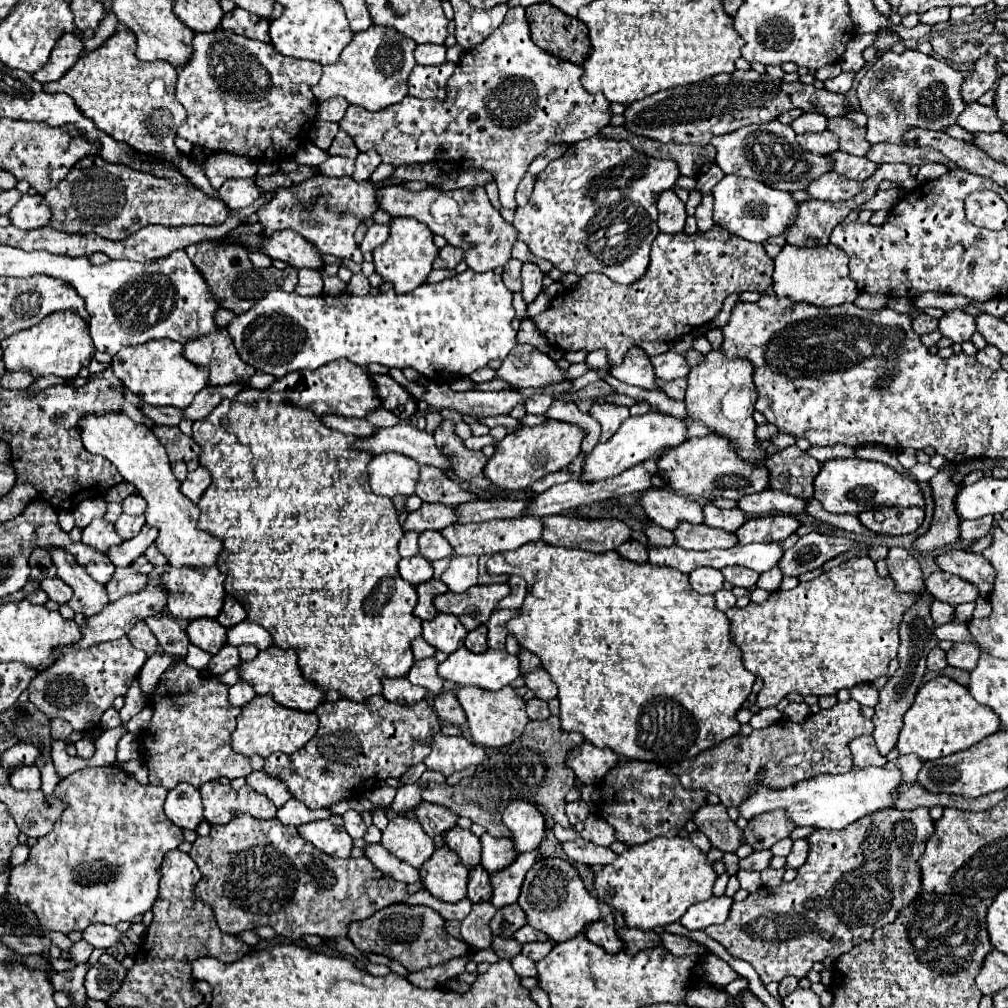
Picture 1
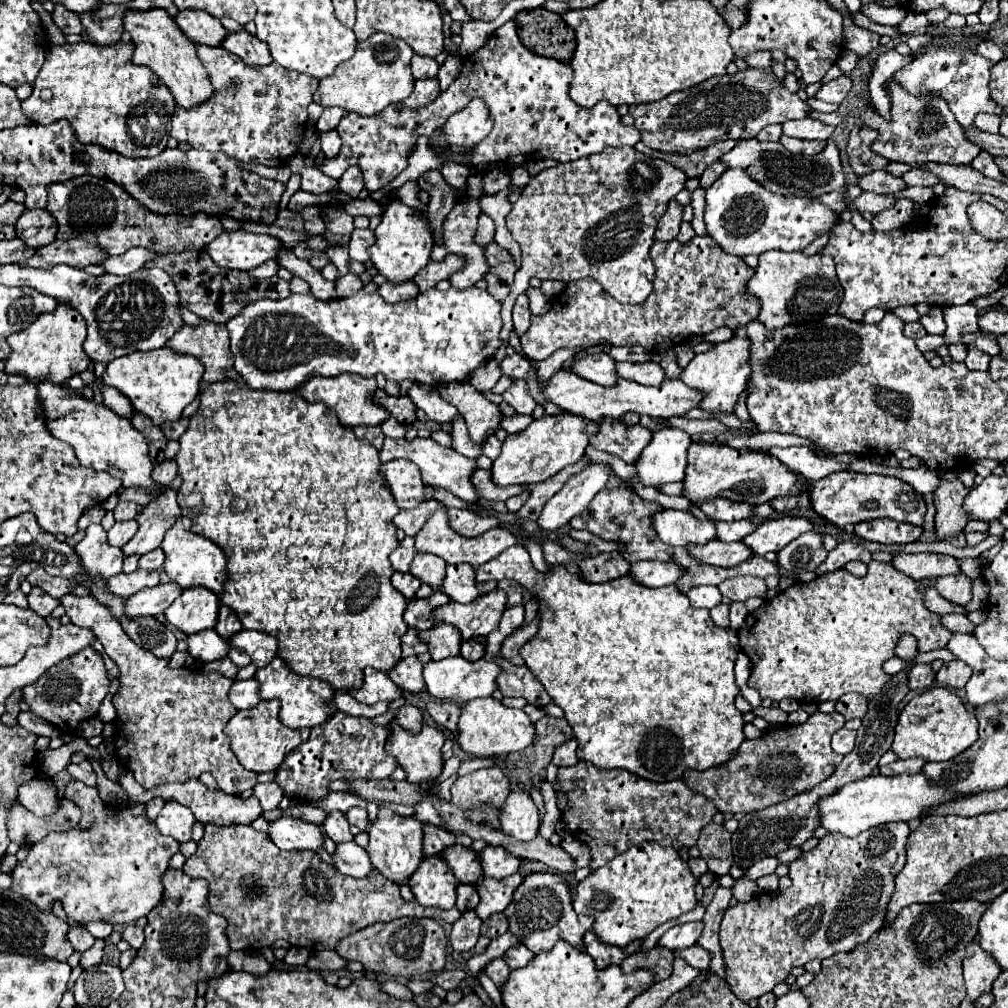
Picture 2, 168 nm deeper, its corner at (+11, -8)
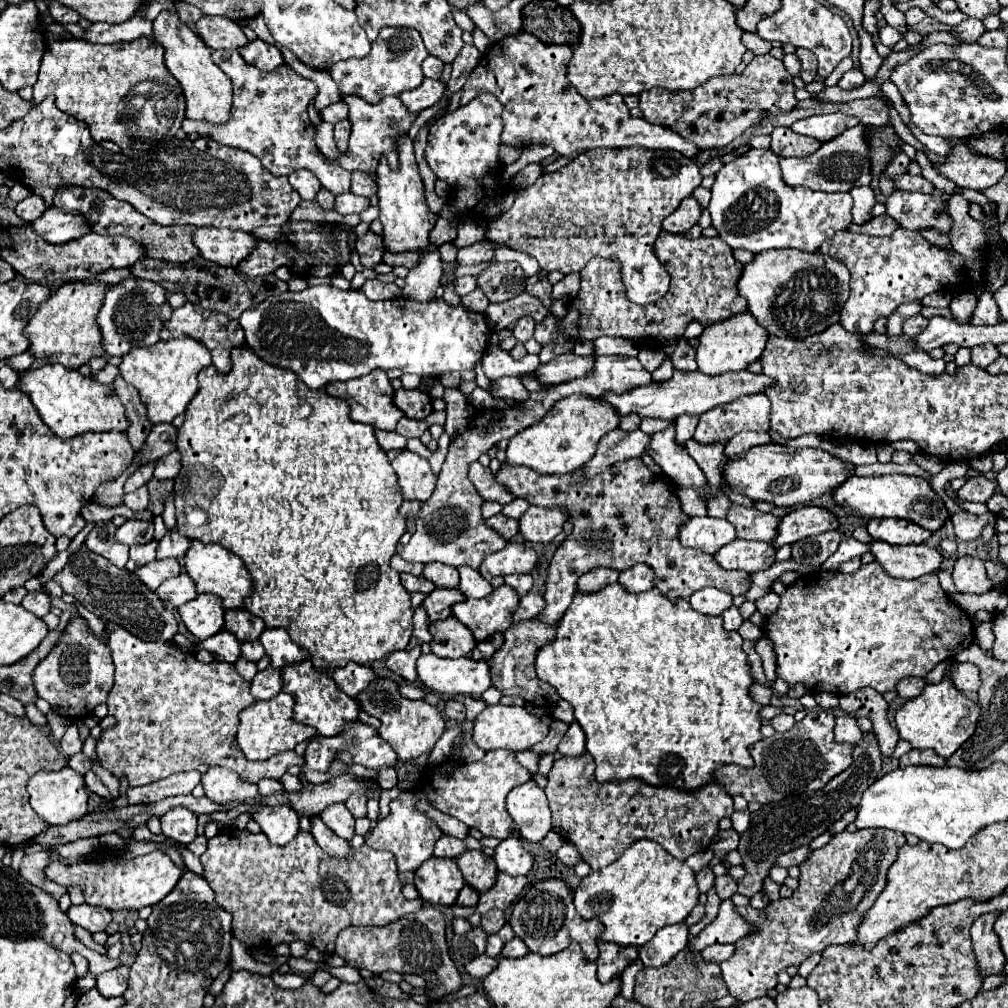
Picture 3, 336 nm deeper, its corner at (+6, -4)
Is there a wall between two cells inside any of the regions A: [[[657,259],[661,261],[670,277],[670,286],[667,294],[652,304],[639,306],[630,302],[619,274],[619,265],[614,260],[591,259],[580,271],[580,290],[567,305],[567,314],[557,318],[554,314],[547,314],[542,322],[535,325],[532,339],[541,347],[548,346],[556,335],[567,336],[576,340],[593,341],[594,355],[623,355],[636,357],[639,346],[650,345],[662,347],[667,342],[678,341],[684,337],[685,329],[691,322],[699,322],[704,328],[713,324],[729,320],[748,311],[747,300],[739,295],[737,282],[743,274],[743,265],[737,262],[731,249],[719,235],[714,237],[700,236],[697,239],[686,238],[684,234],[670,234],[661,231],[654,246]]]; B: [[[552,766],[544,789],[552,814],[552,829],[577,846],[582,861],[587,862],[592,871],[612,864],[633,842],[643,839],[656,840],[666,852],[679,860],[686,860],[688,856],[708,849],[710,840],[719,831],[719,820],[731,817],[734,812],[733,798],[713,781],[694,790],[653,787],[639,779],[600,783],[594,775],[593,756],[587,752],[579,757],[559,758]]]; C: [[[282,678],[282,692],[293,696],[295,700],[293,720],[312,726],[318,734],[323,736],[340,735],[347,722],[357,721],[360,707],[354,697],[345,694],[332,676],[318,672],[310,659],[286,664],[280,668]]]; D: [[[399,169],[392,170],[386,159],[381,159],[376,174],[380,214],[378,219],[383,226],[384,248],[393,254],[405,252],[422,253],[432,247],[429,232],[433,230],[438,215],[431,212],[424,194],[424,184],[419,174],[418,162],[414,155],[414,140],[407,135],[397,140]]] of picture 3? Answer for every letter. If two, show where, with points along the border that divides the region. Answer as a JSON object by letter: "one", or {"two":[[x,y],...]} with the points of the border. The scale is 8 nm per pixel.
{"A":{"two":[[593,341],[600,335],[611,335],[630,339],[639,345]]},"B":"one","C":"one","D":"one"}

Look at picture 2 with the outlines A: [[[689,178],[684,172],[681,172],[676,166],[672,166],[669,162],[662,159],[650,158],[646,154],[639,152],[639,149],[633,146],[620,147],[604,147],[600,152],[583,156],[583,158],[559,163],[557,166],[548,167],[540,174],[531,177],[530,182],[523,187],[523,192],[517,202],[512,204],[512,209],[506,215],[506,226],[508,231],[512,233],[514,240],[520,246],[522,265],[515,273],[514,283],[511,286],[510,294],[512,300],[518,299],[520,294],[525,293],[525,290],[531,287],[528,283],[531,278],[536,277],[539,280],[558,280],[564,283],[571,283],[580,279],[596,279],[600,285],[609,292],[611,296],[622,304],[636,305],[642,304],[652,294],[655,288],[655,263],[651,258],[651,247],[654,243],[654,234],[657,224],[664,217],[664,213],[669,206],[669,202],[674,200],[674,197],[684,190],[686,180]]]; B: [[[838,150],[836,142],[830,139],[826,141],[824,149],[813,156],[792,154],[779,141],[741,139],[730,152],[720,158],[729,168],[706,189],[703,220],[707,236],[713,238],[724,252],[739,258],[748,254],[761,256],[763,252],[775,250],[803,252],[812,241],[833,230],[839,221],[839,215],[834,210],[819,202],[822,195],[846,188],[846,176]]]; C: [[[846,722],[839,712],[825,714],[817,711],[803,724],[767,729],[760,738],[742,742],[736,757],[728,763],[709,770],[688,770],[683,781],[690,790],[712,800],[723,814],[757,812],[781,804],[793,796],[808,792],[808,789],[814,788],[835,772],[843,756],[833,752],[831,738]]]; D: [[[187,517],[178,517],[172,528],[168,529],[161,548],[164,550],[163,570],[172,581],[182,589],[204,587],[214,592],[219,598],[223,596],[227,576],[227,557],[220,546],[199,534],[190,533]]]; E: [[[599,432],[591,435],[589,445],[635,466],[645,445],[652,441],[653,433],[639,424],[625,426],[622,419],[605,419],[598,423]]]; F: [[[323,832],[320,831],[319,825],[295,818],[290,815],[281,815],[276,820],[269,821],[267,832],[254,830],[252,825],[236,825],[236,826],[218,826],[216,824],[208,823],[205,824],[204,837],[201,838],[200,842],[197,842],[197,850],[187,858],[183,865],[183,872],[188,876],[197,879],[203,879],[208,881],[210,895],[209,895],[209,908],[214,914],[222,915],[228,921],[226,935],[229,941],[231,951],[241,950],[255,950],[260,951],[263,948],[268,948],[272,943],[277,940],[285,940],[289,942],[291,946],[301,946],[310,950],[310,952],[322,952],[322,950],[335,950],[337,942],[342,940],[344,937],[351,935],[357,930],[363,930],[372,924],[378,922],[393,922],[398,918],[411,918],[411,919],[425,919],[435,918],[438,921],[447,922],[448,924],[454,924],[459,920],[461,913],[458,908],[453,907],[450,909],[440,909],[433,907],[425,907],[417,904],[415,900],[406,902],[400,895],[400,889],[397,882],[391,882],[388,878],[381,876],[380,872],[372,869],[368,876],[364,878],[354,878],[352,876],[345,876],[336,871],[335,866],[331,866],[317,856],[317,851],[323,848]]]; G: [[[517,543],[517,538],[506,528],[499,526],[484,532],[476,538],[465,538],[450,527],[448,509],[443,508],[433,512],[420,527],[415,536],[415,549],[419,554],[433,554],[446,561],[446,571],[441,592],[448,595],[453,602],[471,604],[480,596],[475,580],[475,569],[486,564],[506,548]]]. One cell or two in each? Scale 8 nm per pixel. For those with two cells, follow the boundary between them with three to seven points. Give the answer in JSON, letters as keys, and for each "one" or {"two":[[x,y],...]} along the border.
{"A":"one","B":{"two":[[729,168],[743,168],[770,191],[818,199]]},"C":"one","D":"one","E":"one","F":{"two":[[266,832],[267,837],[281,849],[313,850],[315,852]]},"G":{"two":[[447,565],[449,563],[467,562],[475,568]]}}

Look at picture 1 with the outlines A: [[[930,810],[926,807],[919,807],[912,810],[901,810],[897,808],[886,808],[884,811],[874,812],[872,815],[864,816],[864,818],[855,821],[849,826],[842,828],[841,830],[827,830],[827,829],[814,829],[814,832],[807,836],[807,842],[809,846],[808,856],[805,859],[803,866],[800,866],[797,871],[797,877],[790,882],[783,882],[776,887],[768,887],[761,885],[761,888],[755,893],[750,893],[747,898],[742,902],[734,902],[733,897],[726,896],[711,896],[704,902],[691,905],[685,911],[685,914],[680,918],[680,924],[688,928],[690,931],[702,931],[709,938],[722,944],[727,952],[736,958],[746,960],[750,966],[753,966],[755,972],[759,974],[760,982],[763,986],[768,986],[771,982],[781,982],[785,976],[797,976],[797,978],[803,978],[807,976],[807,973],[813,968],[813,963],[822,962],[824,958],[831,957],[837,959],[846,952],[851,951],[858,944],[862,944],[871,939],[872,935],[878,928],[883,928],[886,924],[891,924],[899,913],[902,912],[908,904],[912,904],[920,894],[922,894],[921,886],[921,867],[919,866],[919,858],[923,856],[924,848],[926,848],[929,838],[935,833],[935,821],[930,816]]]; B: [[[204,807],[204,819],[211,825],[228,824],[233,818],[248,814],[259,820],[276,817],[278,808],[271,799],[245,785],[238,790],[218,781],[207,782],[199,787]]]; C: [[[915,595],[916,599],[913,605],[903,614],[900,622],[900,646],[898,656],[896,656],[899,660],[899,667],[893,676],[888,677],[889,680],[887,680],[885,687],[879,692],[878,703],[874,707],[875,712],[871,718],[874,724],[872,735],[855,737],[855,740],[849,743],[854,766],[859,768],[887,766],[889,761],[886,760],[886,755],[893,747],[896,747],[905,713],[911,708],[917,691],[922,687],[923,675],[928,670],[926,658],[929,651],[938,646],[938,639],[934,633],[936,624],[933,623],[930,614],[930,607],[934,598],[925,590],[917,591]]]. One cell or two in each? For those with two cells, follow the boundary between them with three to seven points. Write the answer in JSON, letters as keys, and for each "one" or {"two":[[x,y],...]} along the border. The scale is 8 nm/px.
{"A":{"two":[[734,902],[724,921],[719,924],[710,924],[703,929]]},"B":"one","C":{"two":[[872,735],[875,748],[885,757]]}}

